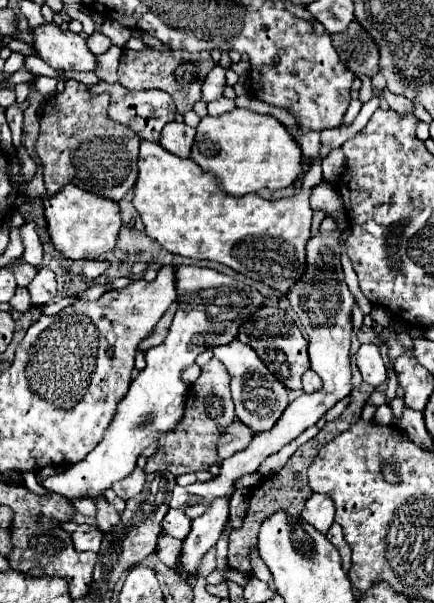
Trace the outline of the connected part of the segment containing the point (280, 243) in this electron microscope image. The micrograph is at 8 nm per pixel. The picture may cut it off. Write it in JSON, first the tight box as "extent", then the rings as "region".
{"extent":[134,73,386,293],"region":[[[381,73],[371,78],[373,97],[364,103],[358,116],[349,126],[326,129],[320,133],[320,155],[302,178],[299,197],[294,199],[262,199],[260,195],[234,197],[224,193],[212,175],[204,173],[192,159],[182,159],[168,153],[160,143],[142,141],[138,155],[138,179],[134,185],[134,207],[146,227],[150,239],[160,243],[170,253],[210,259],[224,263],[242,275],[262,281],[280,293],[286,293],[292,283],[304,273],[306,241],[310,237],[310,223],[314,211],[310,209],[310,189],[322,180],[322,160],[332,150],[361,131],[374,111],[380,107],[378,93],[386,87]]]}

